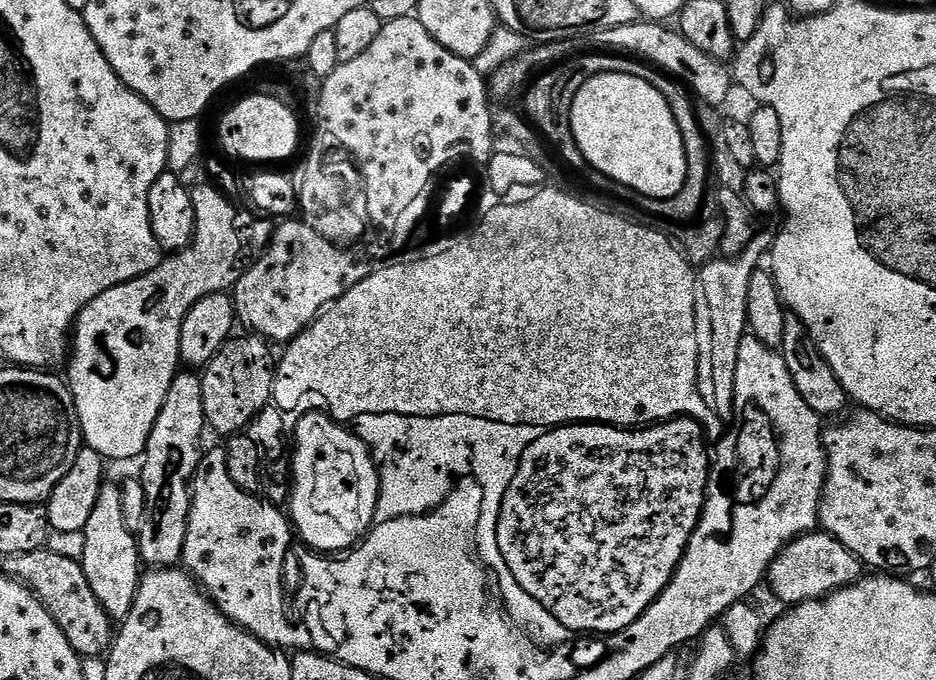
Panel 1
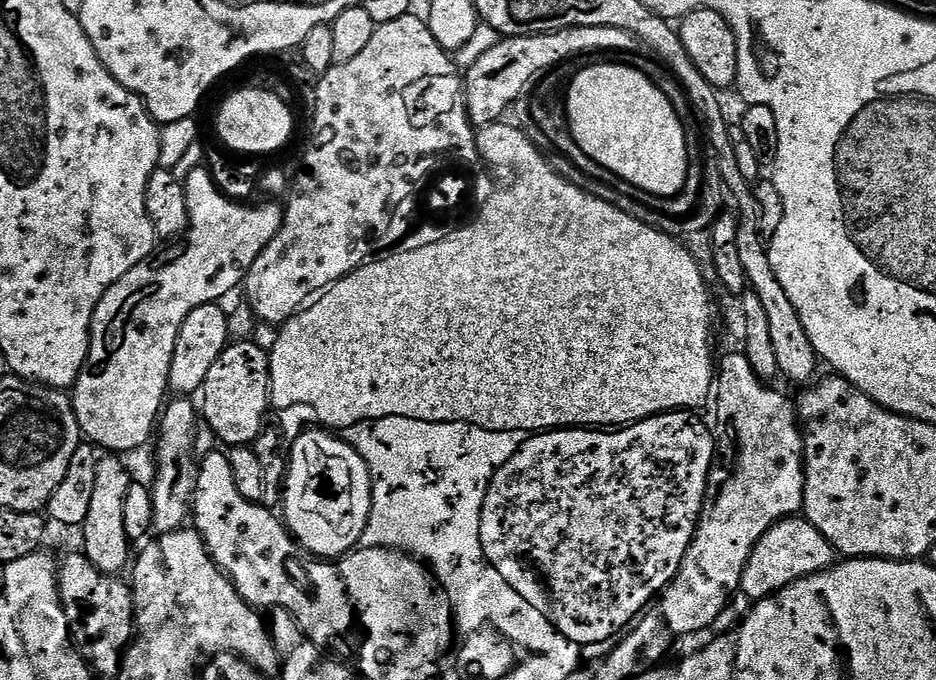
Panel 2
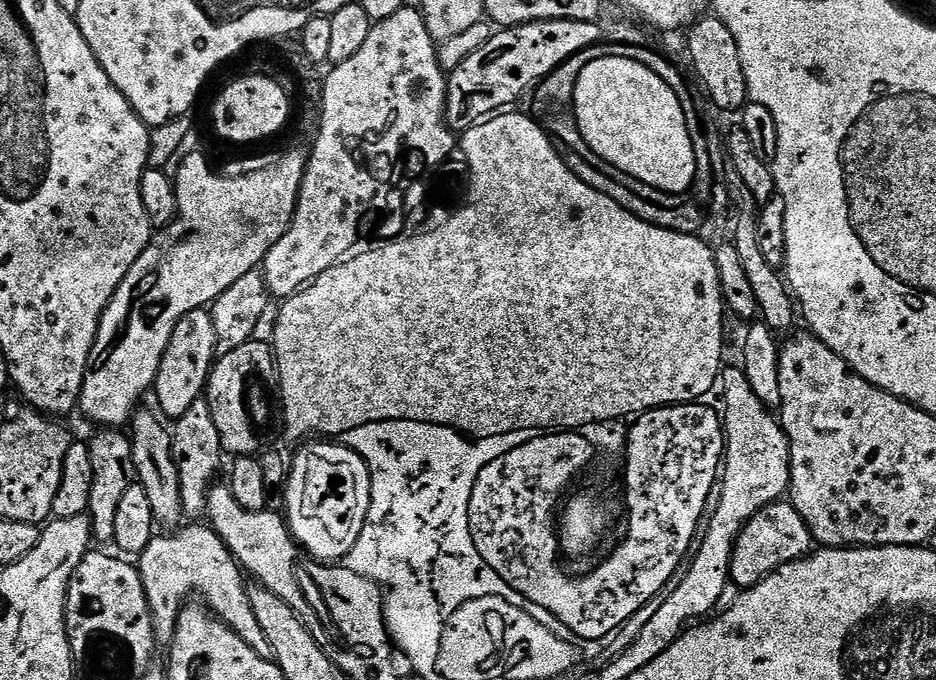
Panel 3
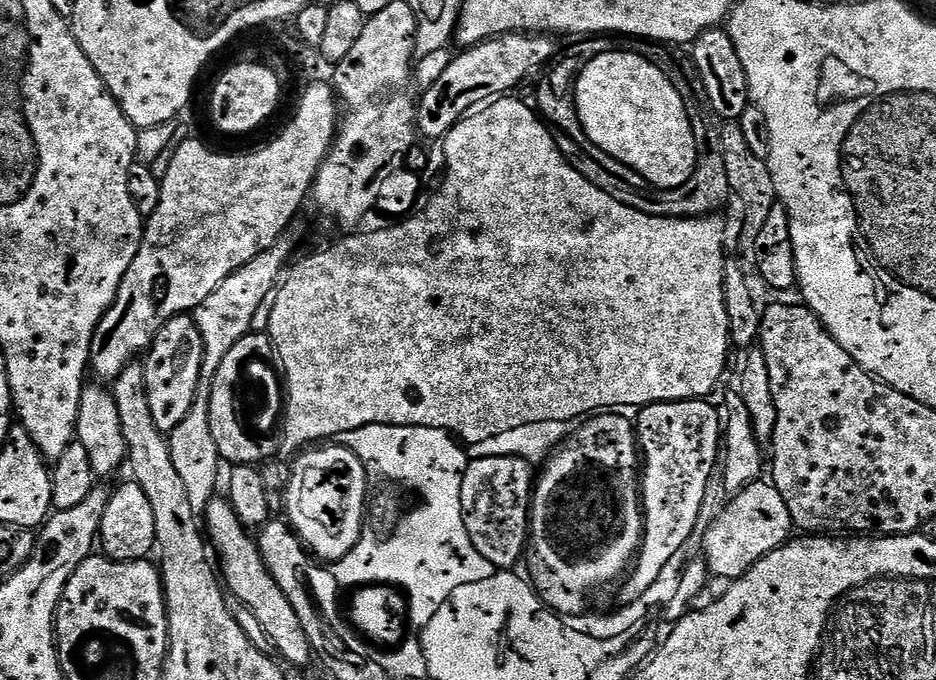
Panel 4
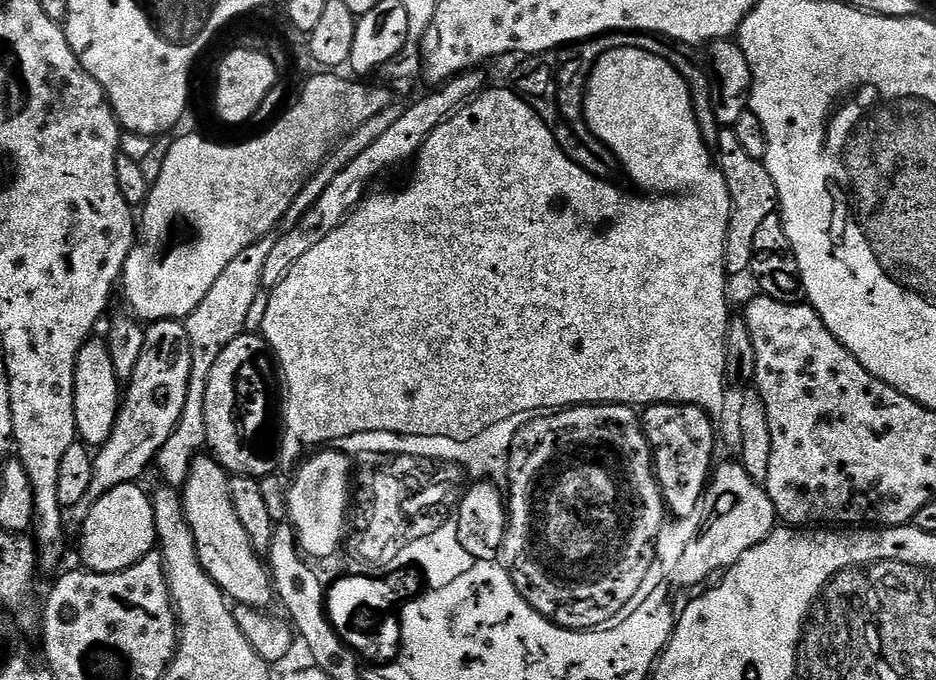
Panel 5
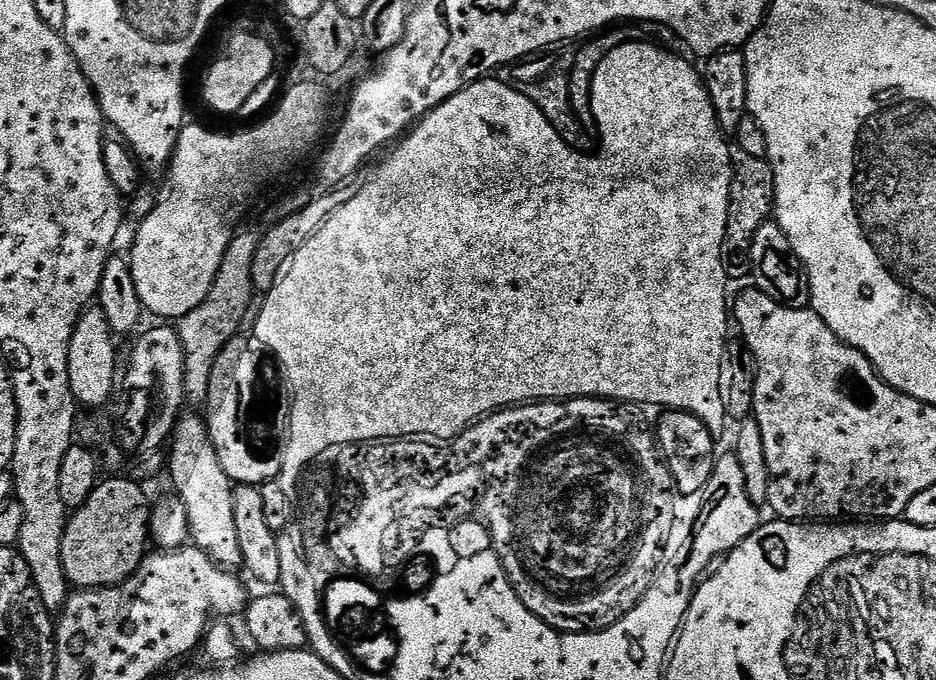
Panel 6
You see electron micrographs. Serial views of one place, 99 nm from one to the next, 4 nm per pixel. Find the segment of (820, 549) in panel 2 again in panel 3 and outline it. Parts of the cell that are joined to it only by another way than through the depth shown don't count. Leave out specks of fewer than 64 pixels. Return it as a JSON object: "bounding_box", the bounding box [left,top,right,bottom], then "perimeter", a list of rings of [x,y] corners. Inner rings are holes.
{"bounding_box":[731,503,813,590],"perimeter":[[[792,503],[767,504],[765,508],[759,508],[736,535],[736,544],[732,548],[731,583],[737,584],[740,590],[752,588],[774,570],[807,556],[813,548],[812,532],[806,522],[802,522],[802,514],[794,510]]]}

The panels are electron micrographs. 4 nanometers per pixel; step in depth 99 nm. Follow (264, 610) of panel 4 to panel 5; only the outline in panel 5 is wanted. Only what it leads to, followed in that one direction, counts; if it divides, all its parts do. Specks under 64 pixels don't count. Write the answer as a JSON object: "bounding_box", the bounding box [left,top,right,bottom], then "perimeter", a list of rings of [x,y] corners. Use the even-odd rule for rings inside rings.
{"bounding_box":[182,454,274,609],"perimeter":[[[201,454],[192,464],[182,495],[186,518],[192,527],[200,564],[206,574],[210,574],[233,605],[267,609],[267,604],[274,600],[274,585],[261,553],[250,546],[250,538],[242,522],[238,522],[238,513],[230,498],[229,473],[211,455]]]}

